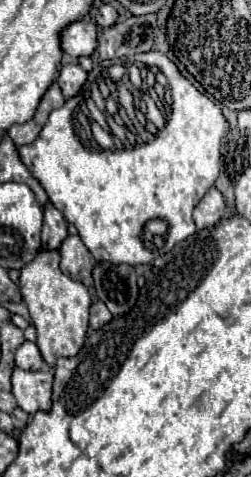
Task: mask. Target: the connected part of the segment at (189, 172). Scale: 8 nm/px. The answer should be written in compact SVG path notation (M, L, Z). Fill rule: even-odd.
M151 50L130 56L128 62L155 66L168 78L172 92L172 114L154 140L142 146L134 146L130 150L86 150L82 142L76 138L72 126L72 112L80 104L80 98L72 98L66 100L62 108L56 108L50 114L48 122L44 124L42 132L32 144L18 146L16 150L22 164L46 190L50 202L64 214L68 222L72 222L78 228L78 236L98 262L138 266L154 262L158 256L170 252L178 242L186 240L196 232L192 210L218 178L222 166L220 146L228 130L228 122L224 120L220 108L204 94L200 94L184 76L180 76L178 68L164 54Z

